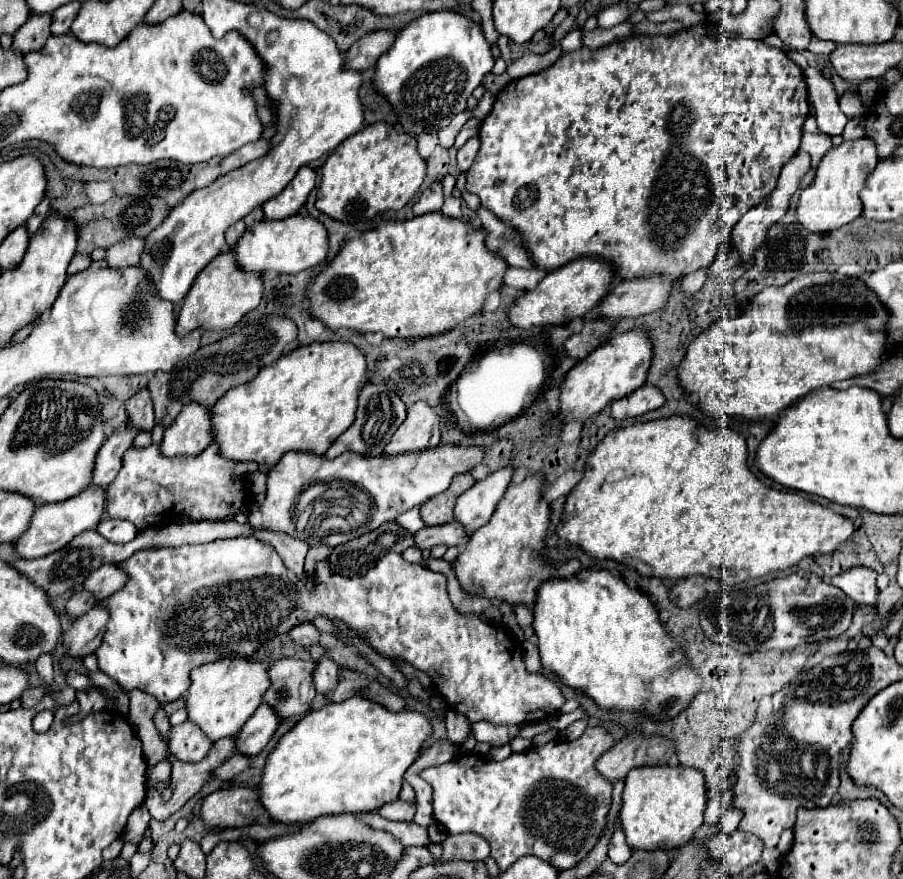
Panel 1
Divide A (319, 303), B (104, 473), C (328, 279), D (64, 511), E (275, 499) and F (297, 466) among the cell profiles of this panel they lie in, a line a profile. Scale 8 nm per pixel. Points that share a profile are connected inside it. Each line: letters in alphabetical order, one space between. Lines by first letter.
A C
B
D
E F

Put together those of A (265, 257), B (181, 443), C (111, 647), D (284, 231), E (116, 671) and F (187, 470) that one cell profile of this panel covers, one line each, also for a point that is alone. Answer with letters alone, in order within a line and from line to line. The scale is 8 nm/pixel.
A D
B
C E
F

